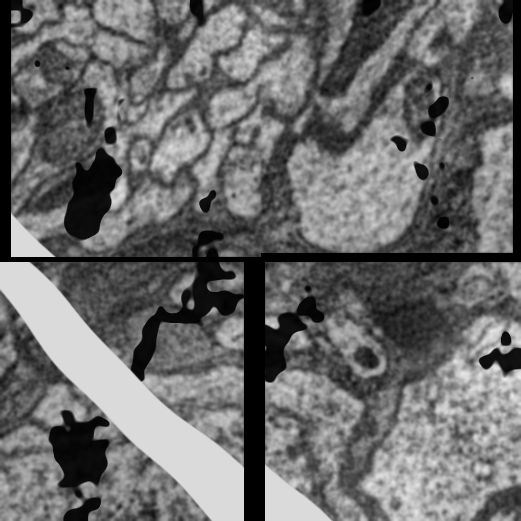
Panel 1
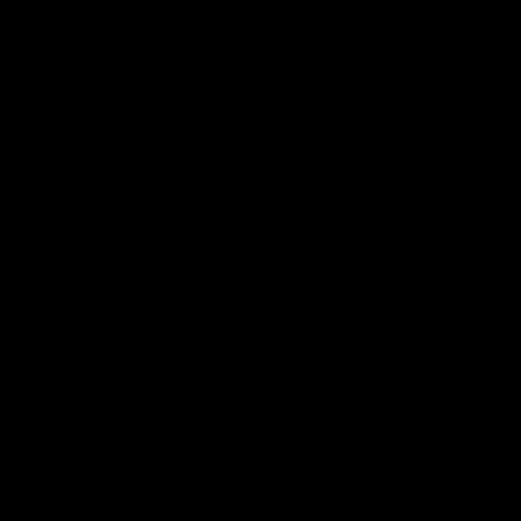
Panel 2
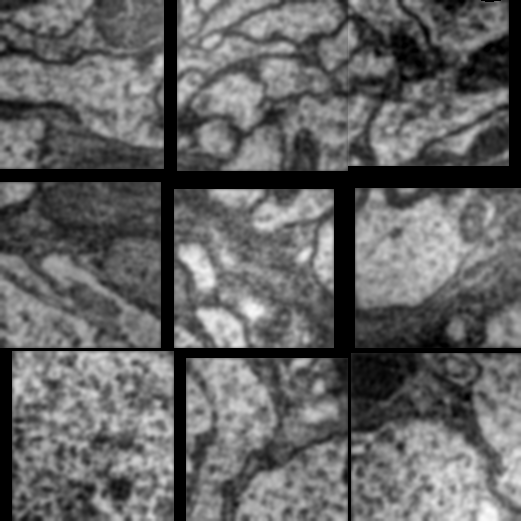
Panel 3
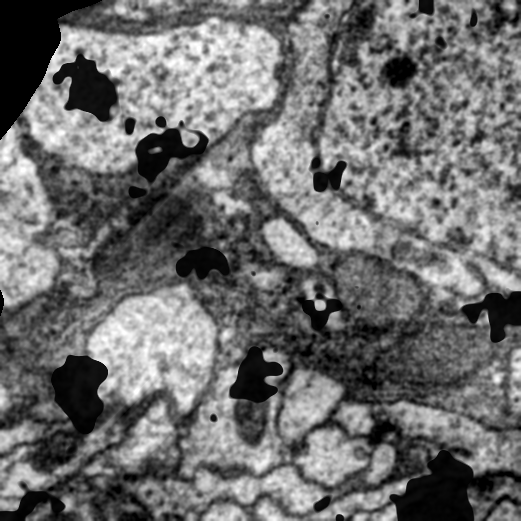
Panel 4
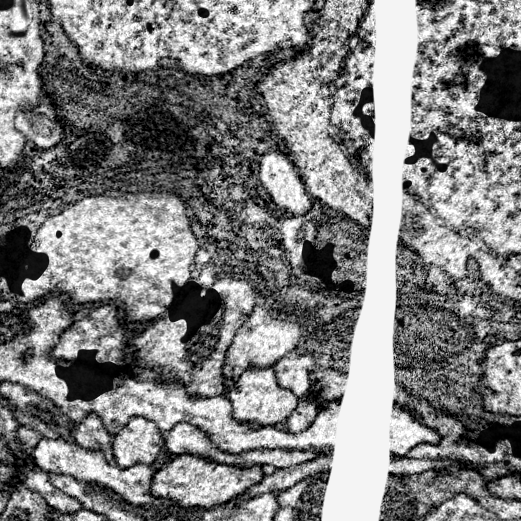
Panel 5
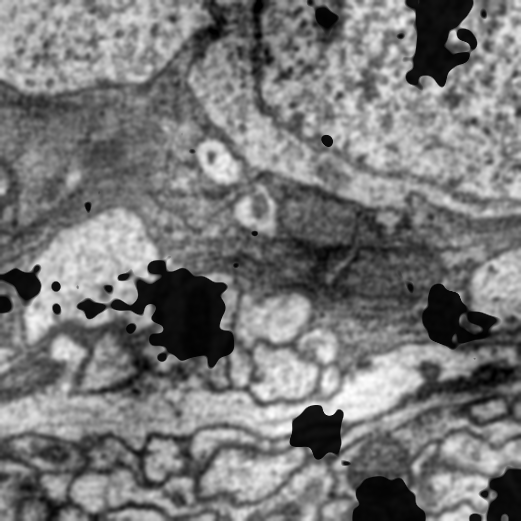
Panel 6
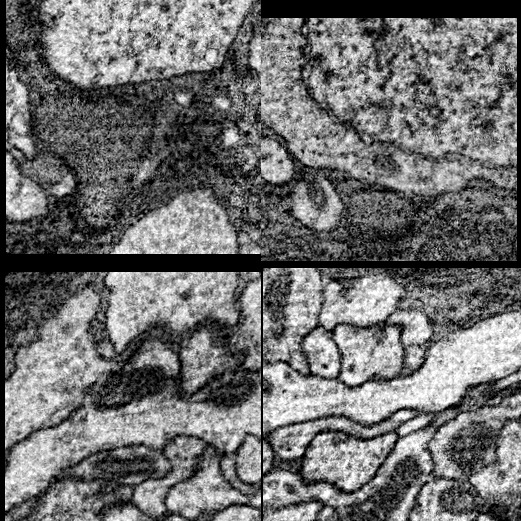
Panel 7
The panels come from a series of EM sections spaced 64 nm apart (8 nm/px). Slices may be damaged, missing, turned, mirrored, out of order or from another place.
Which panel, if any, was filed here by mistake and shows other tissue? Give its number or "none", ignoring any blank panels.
none

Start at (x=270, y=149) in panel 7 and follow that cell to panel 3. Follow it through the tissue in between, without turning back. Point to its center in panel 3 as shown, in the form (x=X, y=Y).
(x=225, y=330)

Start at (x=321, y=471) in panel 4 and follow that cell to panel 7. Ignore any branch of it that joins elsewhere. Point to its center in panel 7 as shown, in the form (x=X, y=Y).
(x=376, y=352)

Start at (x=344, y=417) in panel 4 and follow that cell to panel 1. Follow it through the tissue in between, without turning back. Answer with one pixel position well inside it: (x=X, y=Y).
(x=205, y=173)

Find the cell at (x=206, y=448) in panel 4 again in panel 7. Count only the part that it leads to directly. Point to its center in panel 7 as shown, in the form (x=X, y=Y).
(x=281, y=305)

